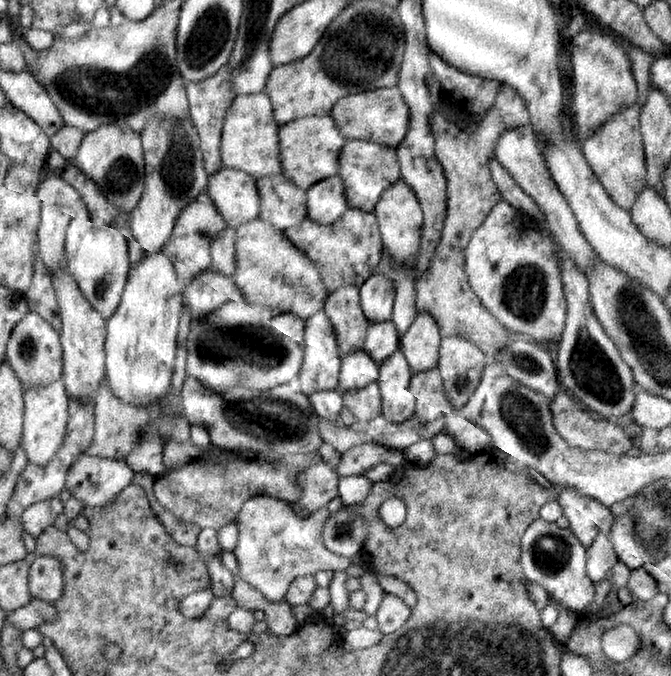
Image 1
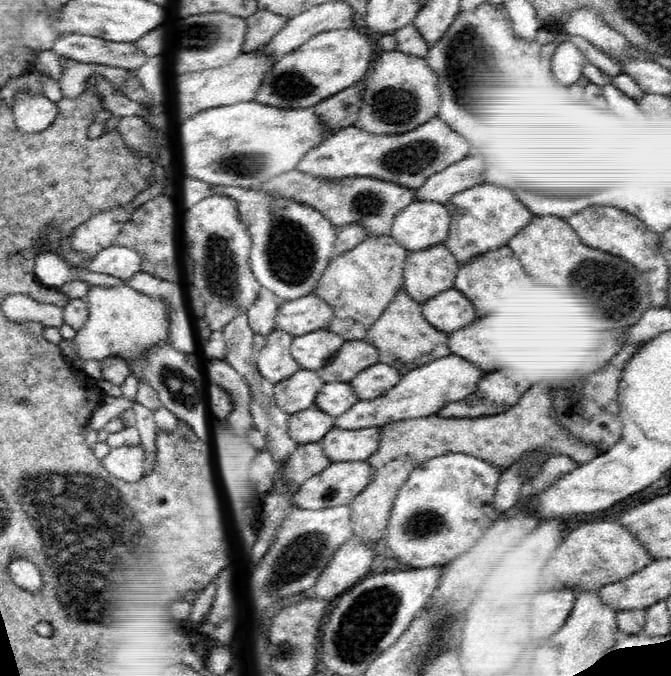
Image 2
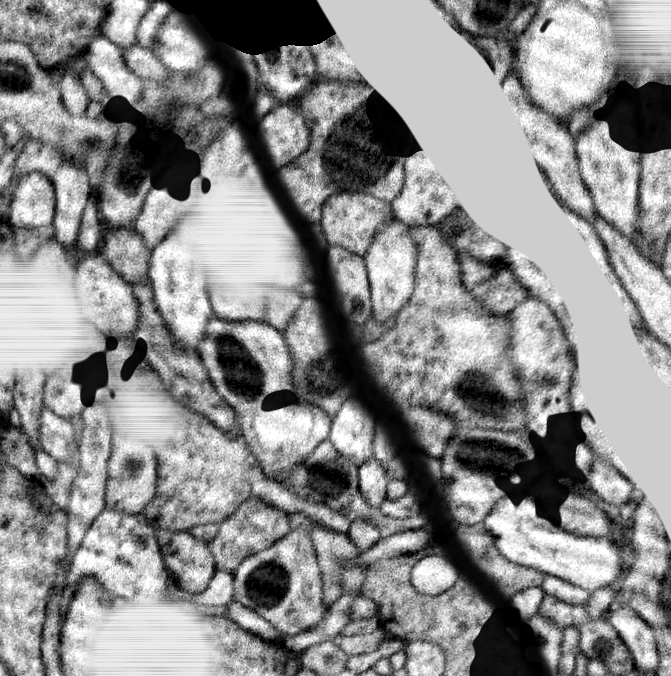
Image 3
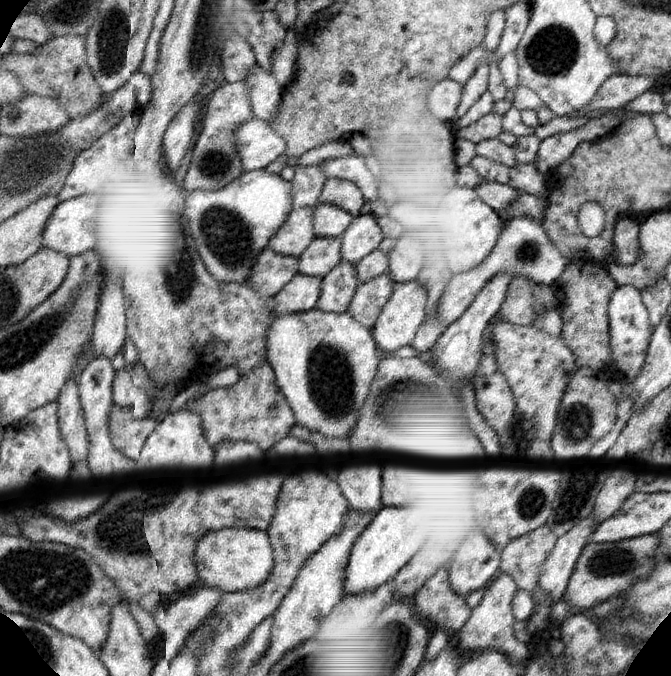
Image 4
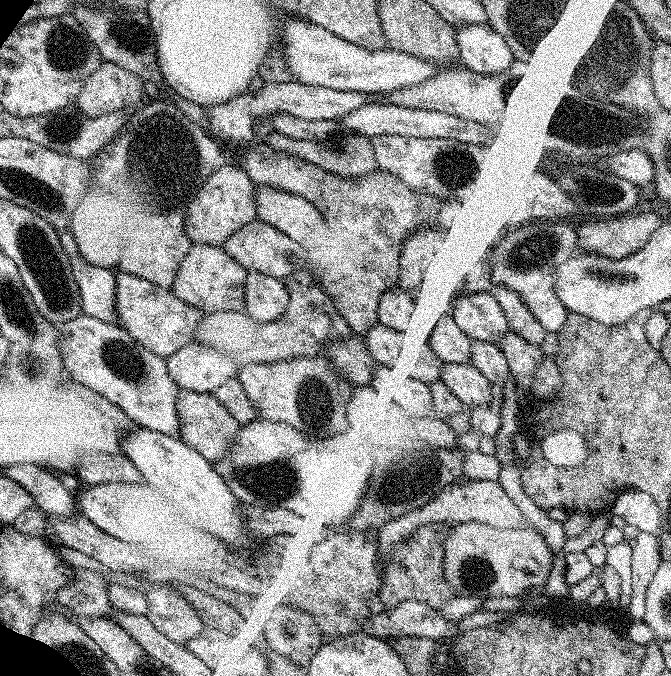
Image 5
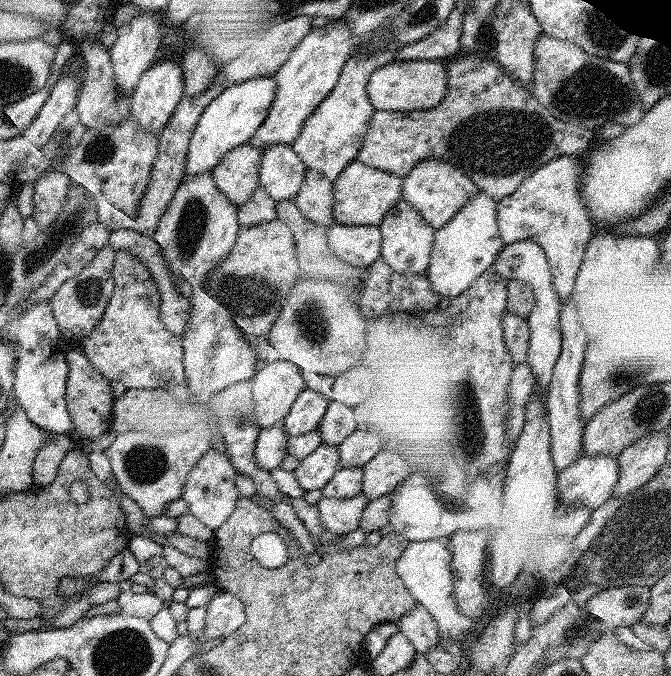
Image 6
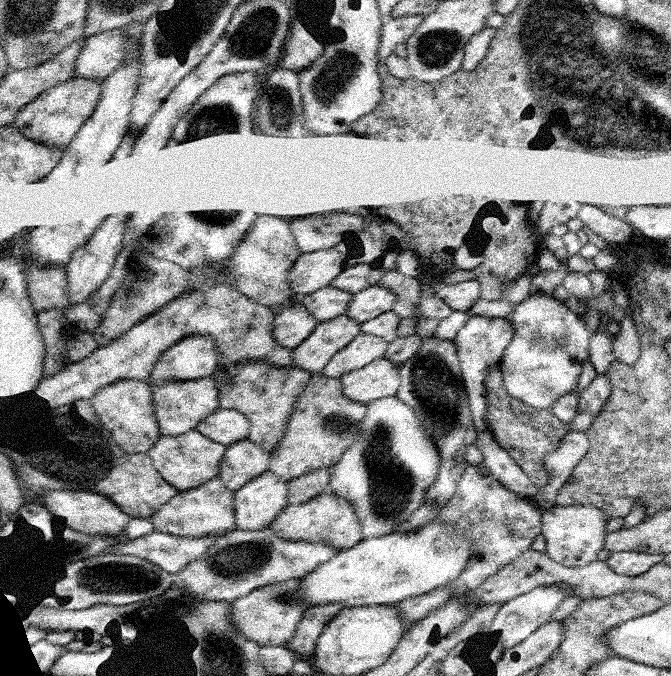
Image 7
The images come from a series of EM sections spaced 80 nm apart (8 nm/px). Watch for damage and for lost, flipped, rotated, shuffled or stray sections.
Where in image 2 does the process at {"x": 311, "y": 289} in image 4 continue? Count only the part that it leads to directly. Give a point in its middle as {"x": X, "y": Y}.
{"x": 377, "y": 380}

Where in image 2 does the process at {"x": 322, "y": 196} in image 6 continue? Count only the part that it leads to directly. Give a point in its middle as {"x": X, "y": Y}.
{"x": 429, "y": 273}

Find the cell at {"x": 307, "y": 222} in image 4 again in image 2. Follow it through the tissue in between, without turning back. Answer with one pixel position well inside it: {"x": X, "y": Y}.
{"x": 338, "y": 446}

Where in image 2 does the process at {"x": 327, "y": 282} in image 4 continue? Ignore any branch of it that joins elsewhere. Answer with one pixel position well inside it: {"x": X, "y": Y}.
{"x": 353, "y": 357}

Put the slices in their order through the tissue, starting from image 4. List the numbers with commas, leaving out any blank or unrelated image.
4, 6, 3, 5, 7, 1, 2

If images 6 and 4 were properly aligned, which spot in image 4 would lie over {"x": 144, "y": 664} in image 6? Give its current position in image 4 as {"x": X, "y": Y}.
{"x": 530, "y": 41}

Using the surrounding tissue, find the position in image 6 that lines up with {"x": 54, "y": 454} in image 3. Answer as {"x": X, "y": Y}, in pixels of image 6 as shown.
{"x": 36, "y": 234}

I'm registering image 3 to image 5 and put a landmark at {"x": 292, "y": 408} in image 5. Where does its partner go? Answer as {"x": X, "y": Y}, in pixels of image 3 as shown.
{"x": 319, "y": 353}

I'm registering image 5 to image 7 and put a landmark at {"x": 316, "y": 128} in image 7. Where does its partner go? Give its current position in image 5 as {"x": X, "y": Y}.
{"x": 544, "y": 282}

